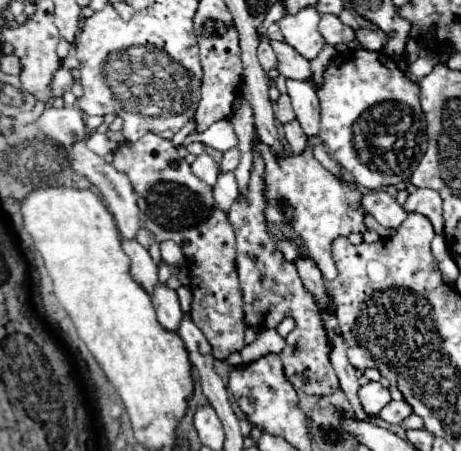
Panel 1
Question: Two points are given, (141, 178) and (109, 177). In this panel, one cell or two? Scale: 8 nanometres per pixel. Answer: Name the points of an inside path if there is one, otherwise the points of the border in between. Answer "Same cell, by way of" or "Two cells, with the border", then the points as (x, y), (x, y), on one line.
Two cells, with the border (112, 164), (118, 171), (126, 173), (127, 178), (130, 178), (131, 186), (134, 186), (135, 194), (139, 195), (139, 218), (142, 225)

